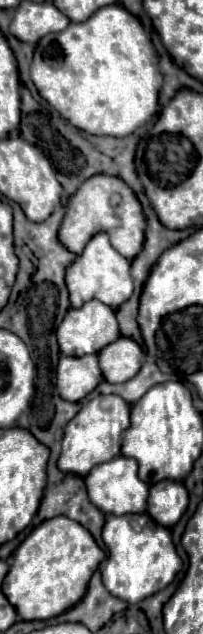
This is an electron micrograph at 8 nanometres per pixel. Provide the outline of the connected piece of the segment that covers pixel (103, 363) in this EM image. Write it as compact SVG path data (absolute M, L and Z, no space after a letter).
M120 336L114 344L102 348L102 352L98 352L98 358L104 380L118 384L136 376L142 364L142 348L134 340Z

